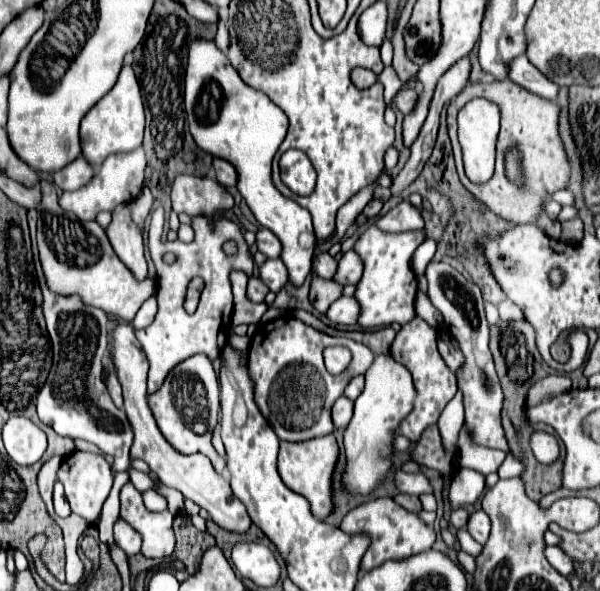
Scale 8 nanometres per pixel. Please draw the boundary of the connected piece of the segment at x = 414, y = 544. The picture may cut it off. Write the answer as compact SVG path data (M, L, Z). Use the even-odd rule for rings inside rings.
M374 498L368 500L360 506L356 506L354 510L350 510L340 528L348 534L370 534L372 544L368 548L368 552L362 558L362 572L368 572L372 568L376 568L378 564L384 564L386 560L404 560L408 556L420 554L424 550L430 550L434 540L436 540L436 532L432 528L428 528L418 514L412 514L408 510L404 510L400 504L396 504L392 498Z

